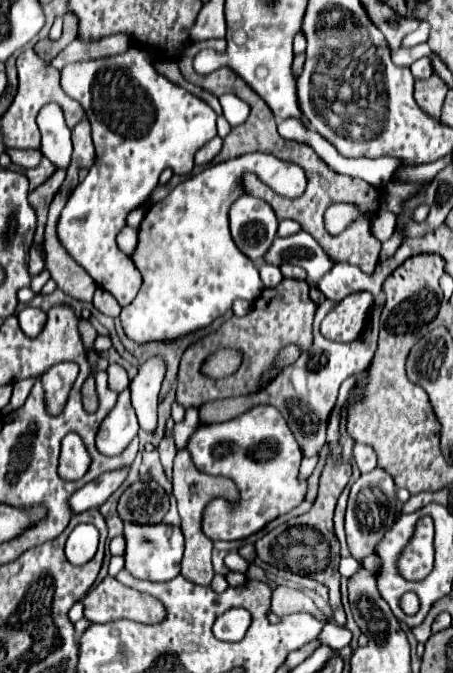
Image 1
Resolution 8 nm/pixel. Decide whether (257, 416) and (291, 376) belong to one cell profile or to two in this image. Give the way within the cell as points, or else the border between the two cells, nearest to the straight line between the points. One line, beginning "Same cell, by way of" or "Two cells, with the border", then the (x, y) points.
Two cells, with the border (221, 422), (240, 416), (252, 407), (271, 405), (284, 416), (288, 427), (292, 430), (300, 444), (303, 456)

